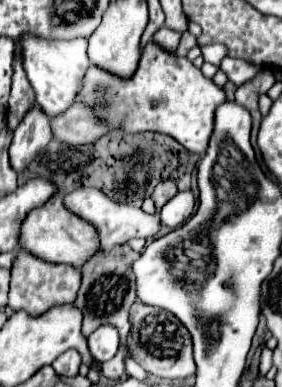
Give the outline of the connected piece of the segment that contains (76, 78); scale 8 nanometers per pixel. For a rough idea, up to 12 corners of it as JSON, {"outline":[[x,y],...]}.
{"outline":[[24,36],[22,60],[48,118],[76,102],[86,38]]}

